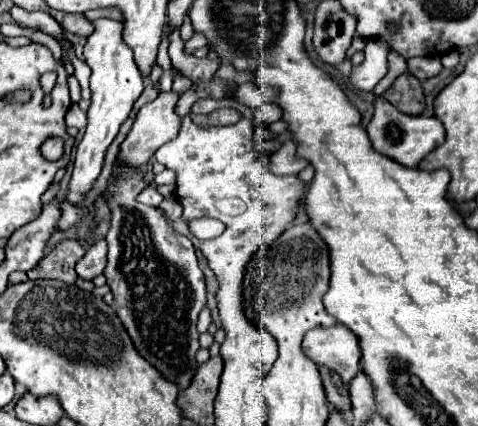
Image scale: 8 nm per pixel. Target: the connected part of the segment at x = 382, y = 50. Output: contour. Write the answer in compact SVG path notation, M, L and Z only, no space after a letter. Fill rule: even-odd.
M384 40L366 42L366 48L364 48L366 60L360 66L352 68L350 84L360 92L372 92L374 86L386 76L388 52L390 52L390 46Z

